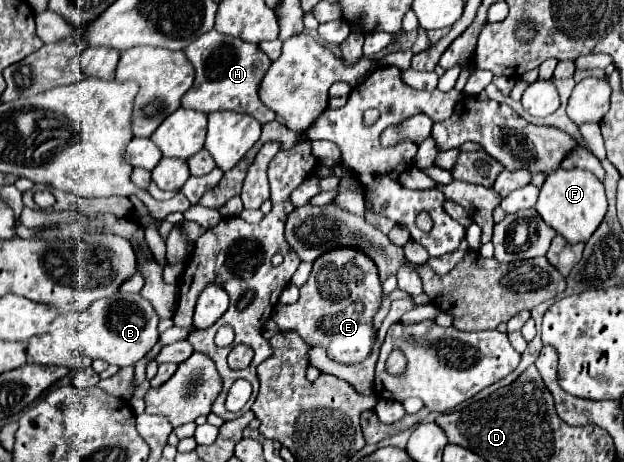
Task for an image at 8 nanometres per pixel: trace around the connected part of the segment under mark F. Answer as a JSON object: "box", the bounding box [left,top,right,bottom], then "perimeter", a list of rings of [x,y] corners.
{"box":[535,168,607,244],"perimeter":[[[557,168],[545,178],[535,210],[557,234],[561,234],[567,242],[577,244],[577,242],[587,242],[601,224],[607,212],[607,198],[601,180],[593,172],[585,172],[581,168],[573,170]]]}

